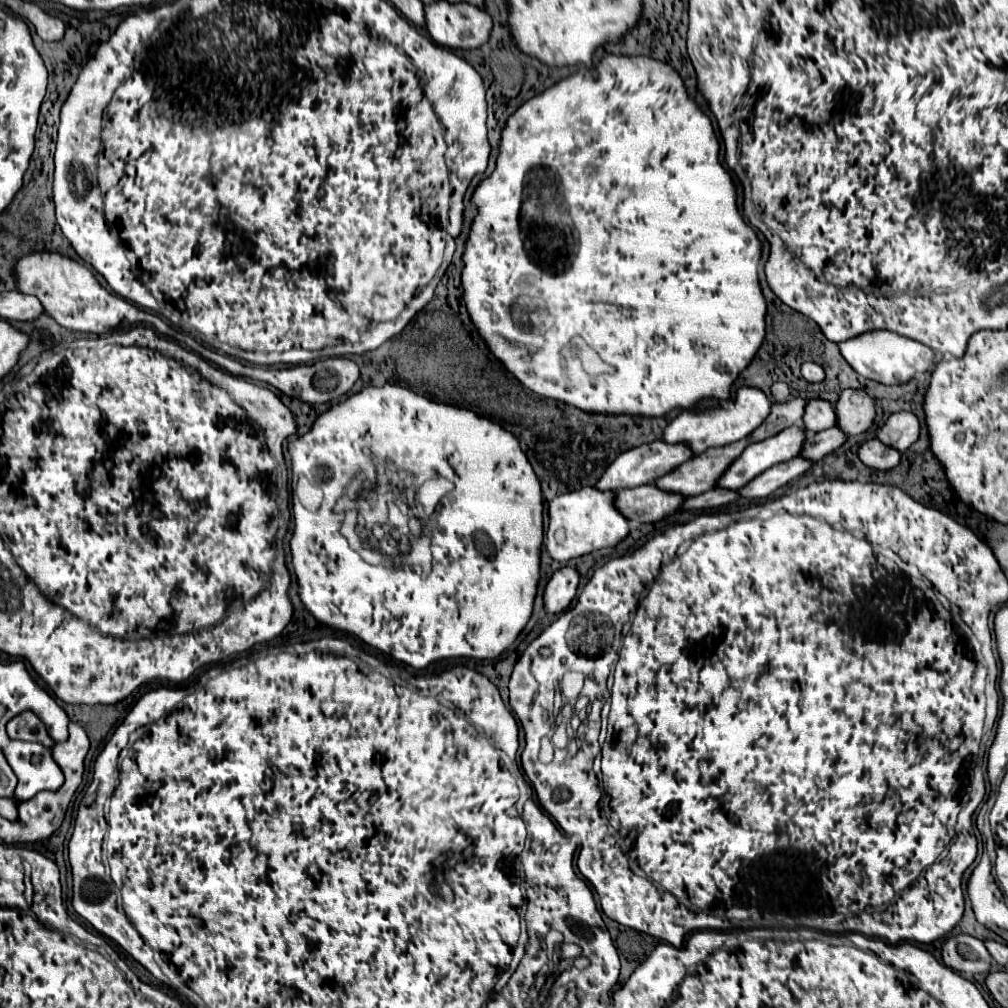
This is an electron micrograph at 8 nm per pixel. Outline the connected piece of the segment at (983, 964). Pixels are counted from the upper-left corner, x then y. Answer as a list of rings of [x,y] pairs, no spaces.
[[[955,935],[943,945],[943,963],[959,973],[989,973],[993,967],[993,957],[981,939],[973,935]]]

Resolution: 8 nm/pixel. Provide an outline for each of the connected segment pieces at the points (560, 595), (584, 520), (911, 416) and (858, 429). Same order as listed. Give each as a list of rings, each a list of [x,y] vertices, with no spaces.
[[[575,567],[557,569],[545,587],[543,595],[545,607],[551,613],[565,611],[577,593],[577,585],[579,585],[579,571]]]
[[[583,487],[559,495],[549,505],[549,527],[545,535],[547,551],[555,561],[569,561],[591,551],[613,547],[629,533],[629,521],[619,513],[615,505],[615,491],[599,491],[595,487]]]
[[[899,411],[887,419],[877,437],[899,451],[907,451],[919,439],[919,433],[921,433],[921,423],[917,415],[911,411]]]
[[[845,389],[835,403],[835,411],[839,415],[837,427],[841,427],[847,435],[865,433],[875,421],[875,397],[871,397],[865,389]]]

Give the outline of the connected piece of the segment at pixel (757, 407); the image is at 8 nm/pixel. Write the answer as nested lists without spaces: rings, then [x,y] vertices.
[[[741,387],[735,397],[721,407],[707,409],[707,411],[681,411],[665,429],[663,439],[667,443],[689,443],[693,453],[703,453],[709,447],[723,447],[729,443],[739,441],[753,433],[771,411],[771,399],[757,387]]]

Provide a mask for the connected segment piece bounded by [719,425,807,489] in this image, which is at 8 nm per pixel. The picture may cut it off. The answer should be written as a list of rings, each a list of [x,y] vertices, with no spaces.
[[[793,425],[767,441],[749,445],[745,453],[741,453],[739,461],[735,461],[731,469],[727,469],[727,473],[723,475],[723,481],[719,481],[719,487],[741,489],[749,481],[753,481],[757,475],[761,475],[765,469],[799,455],[805,441],[807,441],[807,431],[803,427]]]

